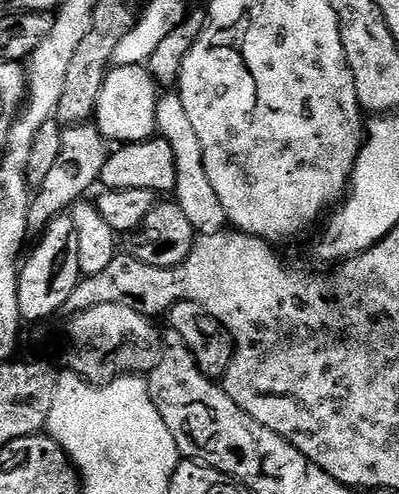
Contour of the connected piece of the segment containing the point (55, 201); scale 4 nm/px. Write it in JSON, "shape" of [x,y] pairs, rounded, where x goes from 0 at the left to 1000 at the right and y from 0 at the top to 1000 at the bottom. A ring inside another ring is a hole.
{"shape":[[[243,251],[178,253],[158,259],[150,281],[150,316],[110,370],[93,377],[90,389],[75,403],[70,427],[70,466],[78,474],[103,476],[133,451],[138,439],[158,437],[183,423],[193,407],[208,405],[211,395],[238,372],[256,364],[261,330],[271,316],[271,287],[246,263]]]}

